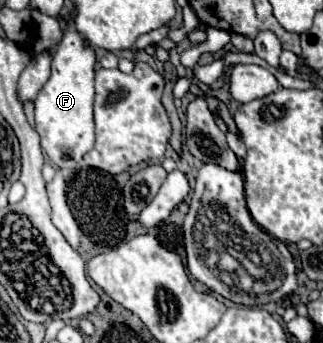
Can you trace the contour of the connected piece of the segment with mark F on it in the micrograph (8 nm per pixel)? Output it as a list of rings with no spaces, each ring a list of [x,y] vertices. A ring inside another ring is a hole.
[[[69,28],[55,48],[51,78],[35,98],[35,130],[41,136],[45,154],[61,170],[73,170],[85,152],[93,148],[95,126],[93,126],[93,76],[95,76],[95,50],[83,42],[83,36]]]

